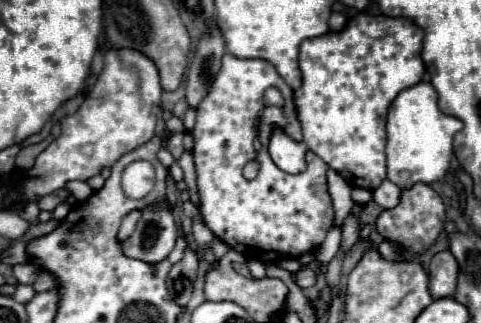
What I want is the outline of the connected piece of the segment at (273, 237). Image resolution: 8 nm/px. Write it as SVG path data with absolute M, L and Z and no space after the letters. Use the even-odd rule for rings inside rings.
M231 54L223 56L223 68L211 86L211 92L199 104L197 122L191 132L195 140L193 156L201 212L205 224L217 238L241 252L247 260L259 262L299 258L305 252L317 250L335 224L335 212L327 192L327 164L313 152L307 152L305 172L287 174L279 170L267 150L275 128L281 128L295 142L303 140L293 90L267 60L241 60ZM267 88L277 88L281 92L285 98L283 108L263 104ZM257 116L261 116L259 150L253 146L253 122ZM251 160L259 162L259 176L255 180L245 180L243 166Z

